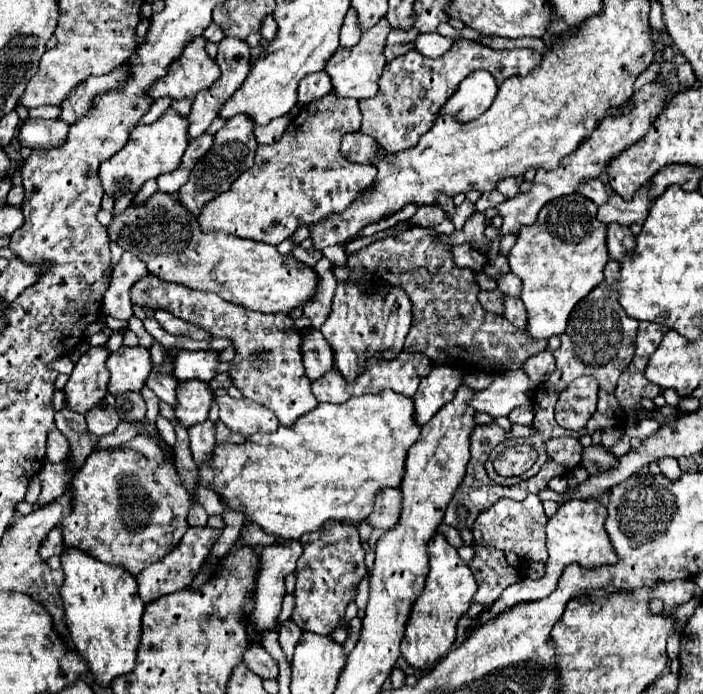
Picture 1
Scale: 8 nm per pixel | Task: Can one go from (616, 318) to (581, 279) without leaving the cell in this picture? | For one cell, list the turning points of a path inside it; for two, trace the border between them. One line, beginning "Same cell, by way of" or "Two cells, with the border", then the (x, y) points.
Two cells, with the border (567, 323), (575, 305), (583, 297), (590, 294), (592, 290), (595, 290), (595, 287), (603, 283), (605, 278), (604, 270), (610, 260)

